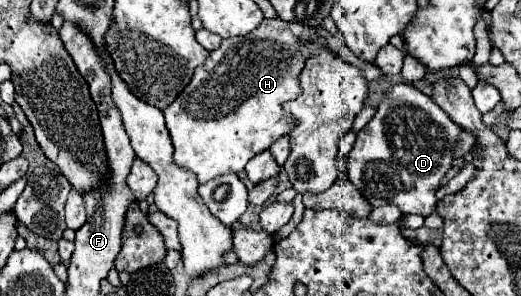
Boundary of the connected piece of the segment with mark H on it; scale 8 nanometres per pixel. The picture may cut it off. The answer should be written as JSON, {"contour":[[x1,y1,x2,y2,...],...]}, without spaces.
{"contour":[[264,18,250,34,222,40,222,46,210,52,206,62,196,68,190,84,164,110,166,126,174,144,174,164,194,172,200,184,206,184,216,176,242,172,250,158,268,150,272,142,290,132,294,118,290,118,280,104,298,96,296,76,310,54,316,54,316,48,304,46,290,34,286,22,280,18]]}

